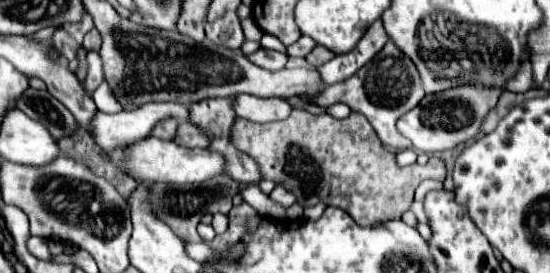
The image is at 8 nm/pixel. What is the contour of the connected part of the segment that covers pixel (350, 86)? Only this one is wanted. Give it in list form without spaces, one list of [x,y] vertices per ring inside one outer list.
[[[387,41],[387,45],[369,63],[365,63],[353,77],[325,87],[325,91],[321,93],[321,99],[317,99],[317,105],[327,107],[331,103],[347,103],[351,107],[351,111],[363,113],[369,119],[379,141],[385,147],[409,149],[411,147],[409,139],[405,139],[397,131],[395,123],[401,115],[405,115],[407,111],[417,107],[417,103],[423,97],[425,97],[425,91],[423,91],[421,77],[419,77],[415,63],[405,53],[401,53],[393,41]]]

